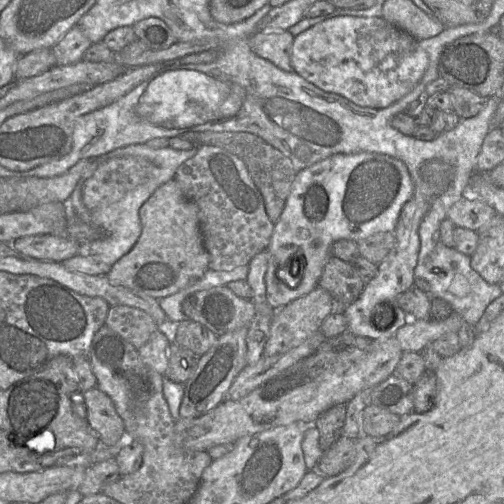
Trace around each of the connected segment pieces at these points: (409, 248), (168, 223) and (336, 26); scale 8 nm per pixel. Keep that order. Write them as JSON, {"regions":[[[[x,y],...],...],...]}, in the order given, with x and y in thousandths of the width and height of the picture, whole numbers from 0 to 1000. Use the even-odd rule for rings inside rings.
{"regions":[[[[853,317],[845,321],[833,339],[833,353],[825,359],[817,393],[800,409],[786,452],[784,484],[770,506],[750,524],[748,546],[732,556],[716,585],[692,605],[687,605],[679,621],[688,637],[688,659],[706,667],[730,669],[738,675],[770,673],[784,667],[788,655],[817,635],[815,623],[800,617],[788,601],[790,589],[821,569],[821,534],[827,526],[833,498],[831,450],[841,429],[849,421],[855,401],[877,385],[899,357],[899,333],[875,319]],[[750,609],[760,609],[784,629],[776,633],[776,651],[754,655],[742,649],[748,625],[756,635],[758,621],[750,621]],[[780,609],[782,615],[774,611]]],[[[345,353],[313,371],[286,401],[276,415],[276,433],[282,460],[274,478],[252,504],[222,526],[210,546],[222,565],[248,567],[274,585],[319,593],[377,567],[415,534],[417,510],[403,484],[395,415],[363,387]]],[[[667,32],[583,73],[581,139],[645,183],[671,187],[716,212],[756,216],[810,187],[851,127],[831,81],[758,34]]]]}

